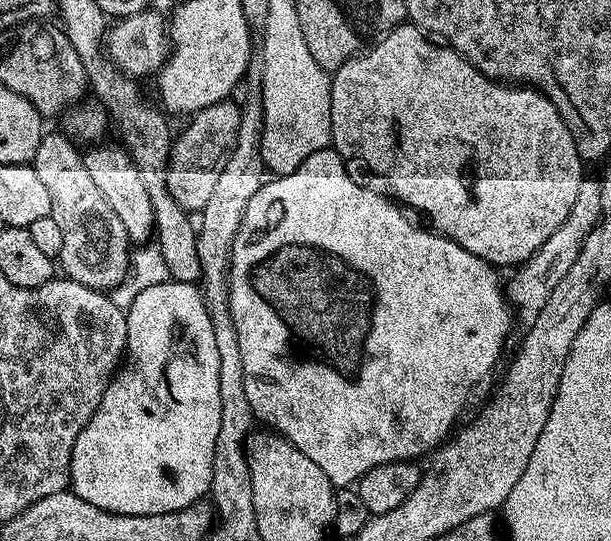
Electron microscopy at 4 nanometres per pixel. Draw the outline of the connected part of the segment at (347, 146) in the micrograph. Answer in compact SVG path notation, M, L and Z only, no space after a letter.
M399 24L394 29L385 31L382 37L365 52L349 58L333 71L330 80L330 95L332 96L330 141L333 149L337 150L343 159L359 158L368 169L375 170L380 177L386 178L387 184L394 189L395 199L401 200L407 207L415 206L416 209L423 210L430 217L429 225L437 233L445 234L456 244L460 244L460 248L472 252L472 256L489 262L491 266L517 268L523 265L533 256L536 248L540 248L540 244L544 244L544 240L548 240L548 236L552 236L552 232L556 232L556 228L560 228L560 224L568 220L568 212L572 212L572 204L576 201L577 193L580 192L580 184L584 177L584 171L582 171L584 163L578 155L574 138L564 124L560 112L556 112L552 100L545 98L539 90L525 84L507 84L501 80L489 78L481 74L467 58L462 58L449 46L431 40L417 26Z

